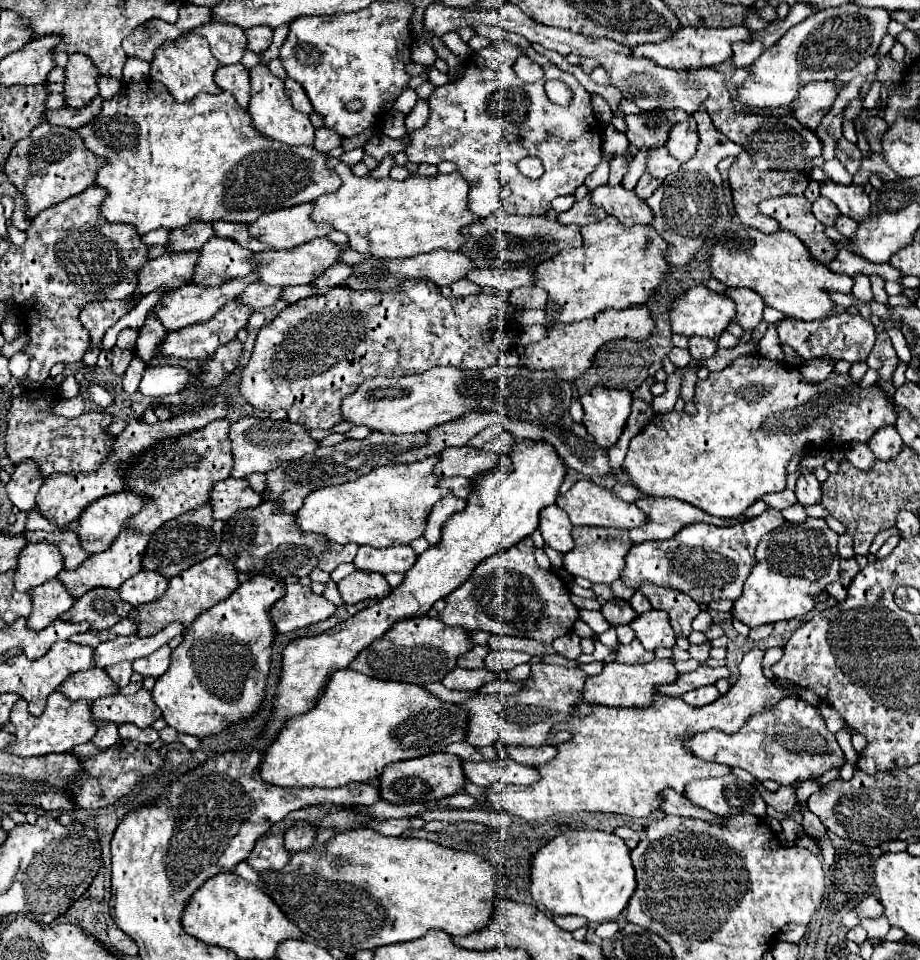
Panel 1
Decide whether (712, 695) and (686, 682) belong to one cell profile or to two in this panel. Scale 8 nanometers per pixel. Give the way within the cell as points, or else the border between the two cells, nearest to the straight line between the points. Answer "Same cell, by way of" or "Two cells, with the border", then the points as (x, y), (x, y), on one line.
Two cells, with the border (682, 698), (682, 695), (684, 695), (684, 693), (688, 693), (688, 691), (695, 691), (700, 687), (714, 685)

